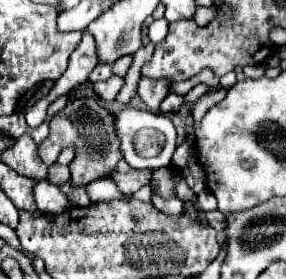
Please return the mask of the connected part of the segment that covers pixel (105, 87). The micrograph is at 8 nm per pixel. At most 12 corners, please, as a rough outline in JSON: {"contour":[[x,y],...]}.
{"contour":[[113,75],[93,85],[101,99],[115,99],[125,77]]}

